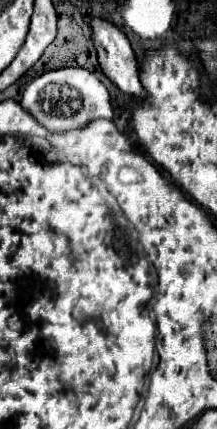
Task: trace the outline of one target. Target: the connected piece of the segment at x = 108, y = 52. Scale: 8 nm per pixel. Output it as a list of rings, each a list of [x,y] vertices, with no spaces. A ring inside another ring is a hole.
[[[91,18],[93,44],[105,76],[129,96],[145,96],[139,82],[135,52],[121,28],[103,18]]]

